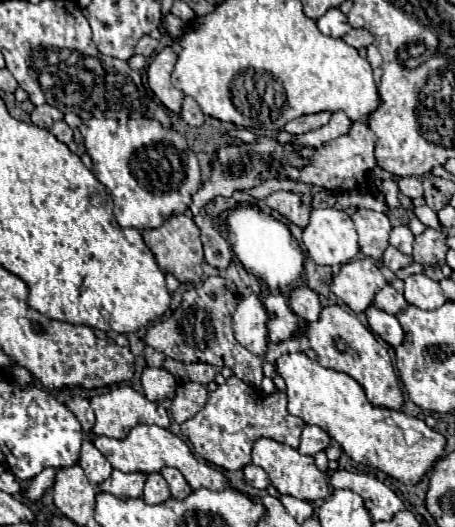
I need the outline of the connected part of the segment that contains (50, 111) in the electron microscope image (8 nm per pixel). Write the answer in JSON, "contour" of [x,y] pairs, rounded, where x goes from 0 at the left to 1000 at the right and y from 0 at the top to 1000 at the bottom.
{"contour":[[[95,197],[75,205],[66,226],[75,237],[110,247],[123,230],[141,226],[141,216],[123,203]]]}

